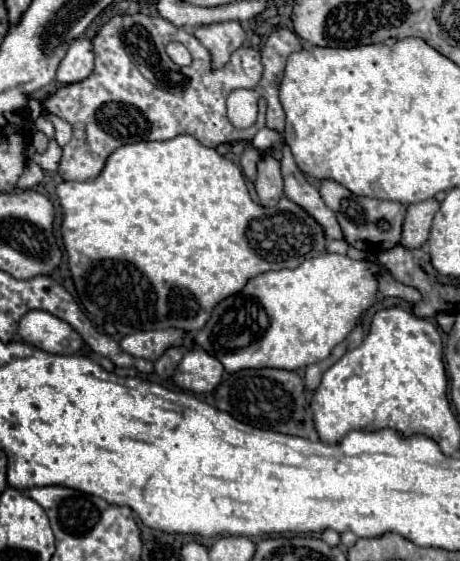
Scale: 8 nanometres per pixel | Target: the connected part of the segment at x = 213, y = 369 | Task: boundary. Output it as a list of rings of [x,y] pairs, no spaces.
[[[189,349],[177,365],[171,381],[185,391],[207,393],[219,385],[221,375],[223,365],[215,357],[209,357],[203,349]]]

